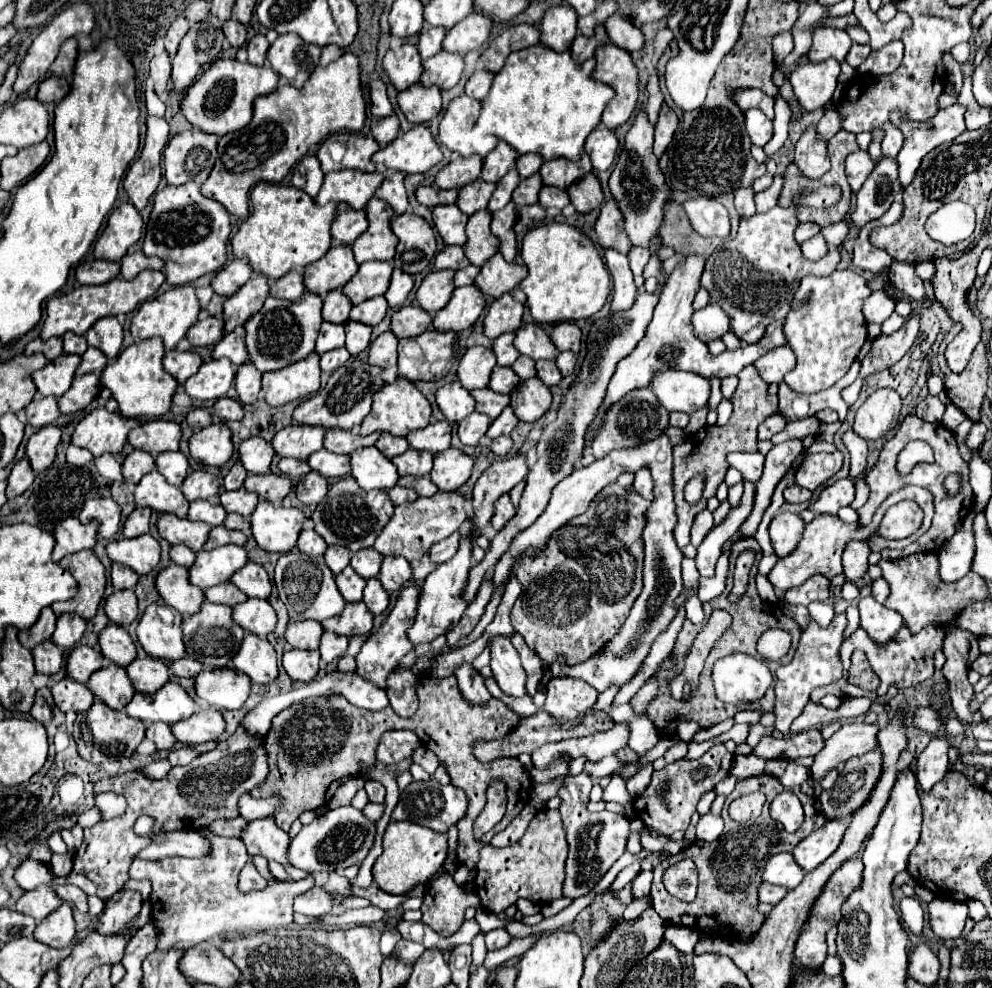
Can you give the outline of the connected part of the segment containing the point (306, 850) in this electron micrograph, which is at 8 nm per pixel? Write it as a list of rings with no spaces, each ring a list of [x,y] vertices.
[[[338,807],[326,811],[324,815],[321,814],[319,809],[318,819],[314,819],[310,825],[304,825],[300,833],[294,837],[294,841],[290,841],[288,849],[290,863],[308,873],[336,871],[336,869],[346,869],[350,865],[360,865],[374,845],[376,823],[354,807]]]

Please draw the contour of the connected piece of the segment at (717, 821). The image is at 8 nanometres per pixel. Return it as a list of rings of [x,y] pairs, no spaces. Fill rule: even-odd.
[[[706,813],[704,817],[700,817],[698,825],[696,825],[696,839],[706,839],[706,841],[714,841],[724,829],[724,821],[722,817],[714,817],[712,813]]]

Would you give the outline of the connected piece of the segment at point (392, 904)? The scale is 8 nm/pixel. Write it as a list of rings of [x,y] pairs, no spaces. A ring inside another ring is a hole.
[[[370,885],[370,887],[360,888],[352,887],[352,894],[356,897],[366,897],[372,905],[384,909],[384,911],[390,911],[390,909],[396,909],[396,907],[402,907],[402,903],[408,899],[404,895],[390,895],[386,891],[382,891],[378,885]]]

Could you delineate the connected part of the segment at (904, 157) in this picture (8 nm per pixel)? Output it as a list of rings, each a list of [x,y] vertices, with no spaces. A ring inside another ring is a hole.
[[[954,103],[946,109],[940,109],[936,117],[932,117],[930,121],[924,121],[924,123],[912,123],[912,121],[900,121],[902,125],[902,133],[904,133],[904,145],[896,157],[896,163],[898,163],[898,183],[902,189],[906,189],[912,181],[914,181],[914,175],[920,167],[920,161],[926,153],[930,153],[934,147],[946,143],[946,141],[952,141],[956,139],[960,133],[964,133],[964,107]]]

